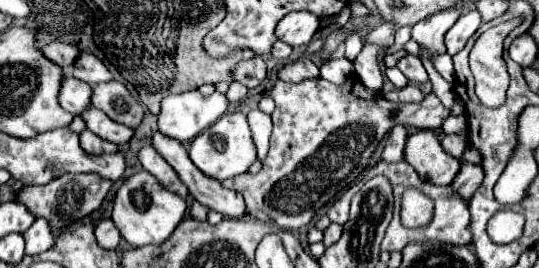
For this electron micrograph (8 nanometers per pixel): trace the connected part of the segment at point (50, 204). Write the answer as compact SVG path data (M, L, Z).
M64 174L64 176L48 182L46 186L36 186L36 188L30 186L30 188L20 190L16 200L26 204L34 216L48 218L48 222L54 230L66 230L68 226L72 226L80 218L98 210L106 198L110 186L112 186L110 180L100 178L96 174L78 174L78 176L76 174L68 174L68 176Z

